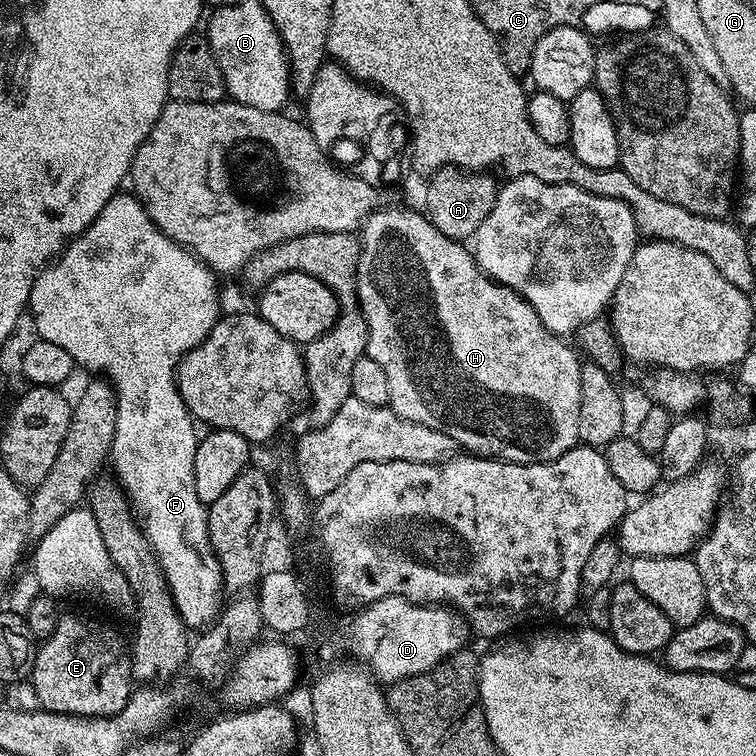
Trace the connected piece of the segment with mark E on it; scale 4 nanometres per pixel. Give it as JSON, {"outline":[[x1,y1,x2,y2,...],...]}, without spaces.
{"outline":[[61,615,50,638,37,647,30,677,41,709,67,716,117,716,134,691,129,645,100,620]]}

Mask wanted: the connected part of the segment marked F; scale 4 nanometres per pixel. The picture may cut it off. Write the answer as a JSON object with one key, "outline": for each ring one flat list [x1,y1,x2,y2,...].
{"outline":[[117,194,102,206,98,218,86,229,81,236,76,236,67,241,63,252,52,261,46,268,41,268,36,276,36,281,32,287,32,293,28,299,30,316,32,312,32,324,36,327,35,335,46,342,54,342,54,346,62,346,66,354,70,354,73,365,85,368,88,374,103,374,108,383,112,385,112,390,116,394,116,433,112,439,112,451,110,453,110,466,116,473,115,479,132,506,133,513,139,523,140,529,144,531,144,537,150,542,154,554,160,563,160,569,164,572,164,577,168,583,168,589,172,595,174,606,182,618,182,622,190,630,204,630,215,621,222,611,222,605,226,600,226,589,224,586,224,575,222,566,216,557,216,551,212,548,212,543,208,537,208,509,198,498,198,490,194,490,194,454,198,443,197,421,191,412,188,411,186,402,180,396,180,388,176,384,176,367,180,364,180,359,194,346,198,346,210,334,210,330,216,325,217,320,222,315,220,309,220,292,216,289,217,273,213,272,207,264,183,248,178,242,174,242,148,216,143,204,136,199,135,195]]}

